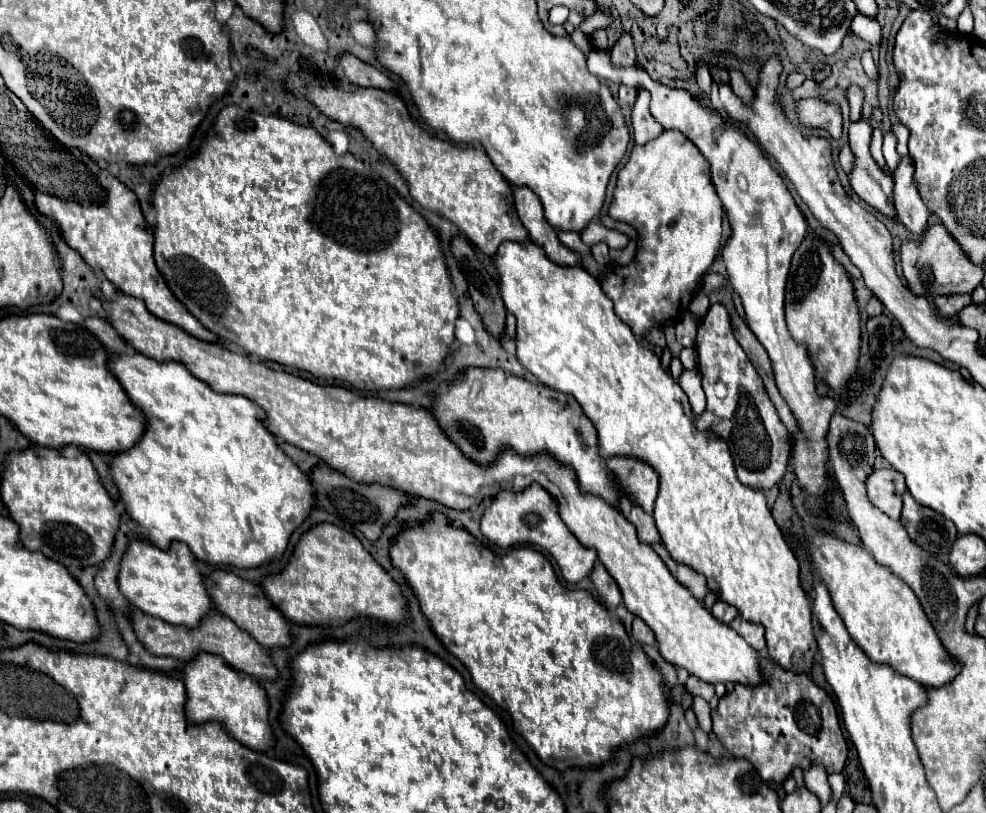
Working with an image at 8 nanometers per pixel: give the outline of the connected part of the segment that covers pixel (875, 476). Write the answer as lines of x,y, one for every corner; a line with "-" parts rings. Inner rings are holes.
874,469
866,479
866,493
872,505
876,505
890,519
900,519
902,493
906,491
904,475
896,469

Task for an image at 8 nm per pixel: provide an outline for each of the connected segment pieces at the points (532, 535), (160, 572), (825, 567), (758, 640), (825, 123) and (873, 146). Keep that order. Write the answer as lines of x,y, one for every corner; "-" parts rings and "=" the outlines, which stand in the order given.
538,483
528,485
524,491
510,491
510,489
500,491
492,499
490,507
484,511
480,529
484,537
488,537
490,541
494,541
504,549
528,545
548,551
558,561
558,567
568,583
580,583
582,579
590,577
594,571
594,563
598,559
598,553
594,549
584,547
572,535
572,531
566,527
566,523
558,513
558,503
554,501
554,495
550,495
=
132,539
120,561
118,589
140,611
170,625
196,627
200,617
204,617
204,613
208,613
212,607
202,583
202,575
196,567
196,559
192,551
180,541
172,541
168,549
158,549
150,543
=
816,529
812,537
806,537
806,551
816,577
828,587
834,609
842,617
850,637
872,661
890,665
924,687
940,687
958,673
960,667
946,655
946,649
922,611
920,601
914,597
914,591
878,565
864,547
=
736,617
730,625
738,635
742,635
746,639
746,643
756,649
758,653
766,651
766,641
764,641
764,629
758,627
758,625
752,625
748,621
744,621
742,617
=
800,99
796,101
796,111
802,127
826,129
834,139
842,135
842,115
836,103
824,103
820,99
=
874,129
872,131
872,141
870,141
870,153
872,153
872,157
874,157
874,161
880,165
880,167
884,167
886,163
884,163
884,157
882,157
882,133
878,131
878,129

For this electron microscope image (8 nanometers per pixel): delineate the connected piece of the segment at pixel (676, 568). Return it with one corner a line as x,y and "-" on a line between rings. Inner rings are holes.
652,545
652,549
660,555
660,559
664,561
664,565
670,569
670,573
676,577
676,581
680,585
684,585
698,601
704,599
704,595
708,593
708,587
704,585
704,577
700,577
698,573
688,571
684,565
676,565
676,561
672,561
672,557
668,557
668,551
664,549
664,545

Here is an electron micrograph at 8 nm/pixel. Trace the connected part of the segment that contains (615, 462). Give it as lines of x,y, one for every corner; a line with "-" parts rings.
610,457
606,459
606,465
616,475
628,497
646,513
652,513
654,497
660,487
656,471
646,461
636,457

